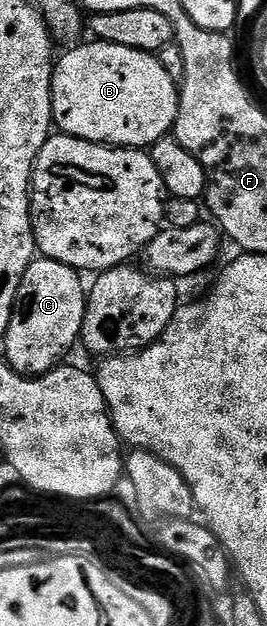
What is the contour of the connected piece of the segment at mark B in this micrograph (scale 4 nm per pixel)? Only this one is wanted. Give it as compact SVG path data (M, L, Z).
M96 40L92 44L80 44L77 48L72 48L64 57L55 61L52 70L52 119L55 127L65 136L73 136L79 140L88 140L91 144L107 144L113 148L138 148L141 150L151 149L154 142L158 142L163 136L169 135L175 129L176 115L180 105L180 93L177 81L166 74L166 69L162 67L159 55L142 50L130 50L130 46L118 46L105 40Z

